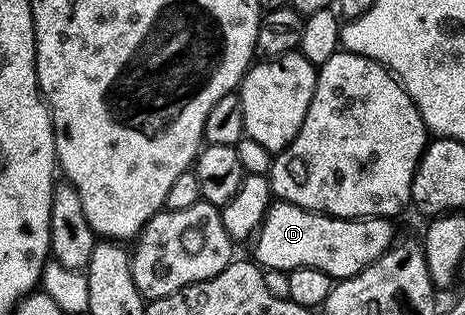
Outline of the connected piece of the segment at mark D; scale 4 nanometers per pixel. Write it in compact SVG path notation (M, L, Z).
M274 202L252 240L252 258L262 268L286 273L310 267L327 273L334 281L349 279L371 265L393 246L395 235L388 218L336 219L320 211L308 211L294 203Z

